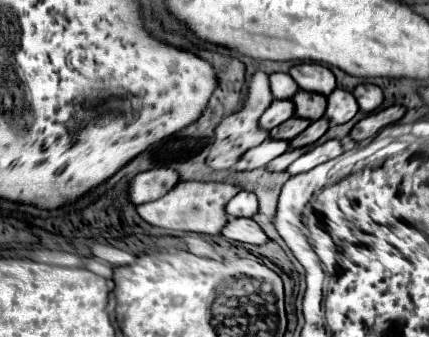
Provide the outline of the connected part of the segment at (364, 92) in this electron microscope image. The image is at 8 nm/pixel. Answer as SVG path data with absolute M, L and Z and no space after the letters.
M361 83L353 89L353 97L357 99L357 105L363 113L371 113L375 111L381 103L383 103L383 93L377 85L371 83Z

